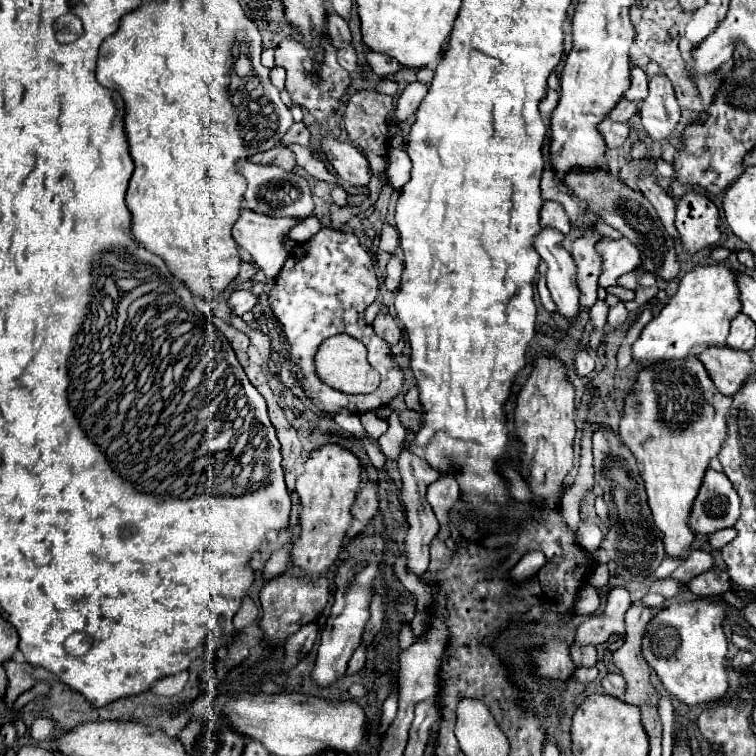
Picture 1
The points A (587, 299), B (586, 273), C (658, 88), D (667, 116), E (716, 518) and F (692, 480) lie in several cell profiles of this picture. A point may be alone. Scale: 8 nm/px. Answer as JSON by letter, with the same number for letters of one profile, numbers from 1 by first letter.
{"A":1,"B":1,"C":2,"D":2,"E":3,"F":4}

